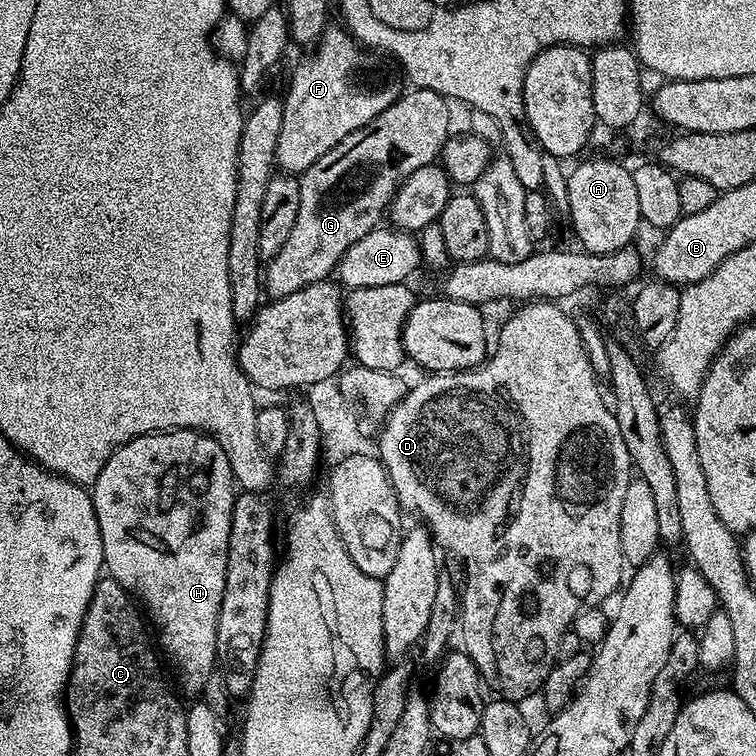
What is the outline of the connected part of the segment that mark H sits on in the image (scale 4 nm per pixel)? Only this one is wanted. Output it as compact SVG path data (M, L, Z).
M176 428L176 429L174 429L174 431L172 431L172 432L151 432L151 434L150 434L150 435L148 435L148 436L135 436L135 438L134 438L134 439L133 439L133 440L131 440L131 441L130 441L130 442L126 442L126 443L125 443L125 444L124 444L124 445L123 445L123 446L122 446L122 447L121 447L121 448L119 448L119 449L118 449L118 450L117 450L117 451L116 451L116 452L115 452L115 453L114 453L114 454L110 454L110 458L109 458L109 459L108 459L108 461L107 461L107 462L105 462L105 464L104 464L104 465L103 465L103 466L102 466L102 470L101 470L101 471L100 471L100 473L99 473L99 474L98 474L98 478L97 478L97 479L96 479L96 481L94 481L94 482L93 482L93 484L92 484L92 485L90 485L90 495L91 495L91 498L92 498L92 501L93 501L93 502L94 502L94 514L95 514L95 515L96 515L96 517L97 517L97 518L98 518L98 530L99 530L99 531L100 531L100 533L101 533L101 534L102 534L102 546L103 546L103 547L104 547L104 568L105 568L105 569L106 569L106 572L107 572L107 575L108 575L108 576L109 576L109 577L111 577L111 579L113 579L113 580L116 580L116 581L117 581L117 582L118 582L118 583L119 583L119 584L121 584L121 585L122 585L122 586L123 586L123 587L124 587L124 588L125 588L125 589L126 589L126 590L127 590L127 592L128 592L128 595L129 595L129 596L131 596L131 597L133 597L133 598L135 598L135 599L136 599L136 600L137 600L137 601L139 601L139 603L140 603L140 604L141 604L141 605L142 605L142 608L143 608L143 611L144 611L144 612L145 612L145 613L146 613L146 616L147 616L147 619L148 619L148 620L149 620L149 621L150 621L150 624L151 624L151 627L152 627L152 628L153 628L153 629L154 629L154 632L155 632L155 628L154 628L154 627L156 627L156 632L157 632L157 634L158 634L158 635L160 635L160 644L161 644L161 645L160 645L160 644L159 644L159 647L160 647L160 648L161 648L161 649L162 649L162 652L163 652L163 648L162 648L162 647L164 647L164 652L165 652L165 654L166 654L166 655L168 655L168 656L169 656L169 658L170 658L170 659L172 659L172 664L173 664L173 666L174 666L174 667L176 667L176 668L177 668L177 670L178 670L178 671L180 671L180 672L181 672L181 676L180 676L180 680L181 680L181 682L182 682L182 683L184 683L184 684L185 684L185 686L186 686L186 687L188 687L188 688L193 688L193 690L194 690L194 691L196 691L196 694L200 694L200 693L203 693L203 690L204 690L204 683L205 683L205 682L207 682L207 679L208 679L208 678L210 678L210 676L211 676L211 674L212 674L212 672L213 672L213 669L215 669L215 668L216 668L216 667L217 667L217 664L218 664L218 657L217 657L217 655L216 655L216 643L217 643L217 642L218 642L218 614L219 614L219 613L220 613L220 611L221 611L221 610L222 610L222 594L223 594L223 593L224 593L224 591L225 591L225 590L226 590L226 558L227 558L227 557L228 557L228 543L229 543L229 542L230 542L230 522L231 522L231 521L232 521L232 503L233 503L233 502L235 502L235 501L236 501L236 497L237 497L237 495L238 495L238 492L237 492L237 489L236 489L236 488L235 488L235 487L234 487L234 481L233 481L233 479L232 479L232 471L231 471L231 470L230 470L230 462L229 462L229 461L228 461L228 459L227 459L227 458L226 458L226 450L222 450L222 446L218 446L218 442L217 442L217 441L216 441L216 439L214 439L214 438L213 438L213 436L205 436L205 435L204 435L204 433L203 433L203 432L196 432L196 431L194 431L194 430L193 430L193 428Z

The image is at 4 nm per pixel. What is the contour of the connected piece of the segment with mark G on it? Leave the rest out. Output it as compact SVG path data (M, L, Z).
M412 88L405 91L389 108L382 110L382 114L366 122L366 126L354 130L354 134L346 134L346 138L342 138L334 150L326 150L326 154L322 154L314 166L306 169L299 177L300 205L298 218L294 218L294 230L290 230L290 238L286 238L282 250L267 261L262 272L262 288L269 297L294 294L294 290L302 290L314 282L329 279L337 271L346 250L350 250L358 238L366 238L366 234L381 227L388 205L400 189L401 182L414 174L414 170L422 170L422 166L433 163L448 141L446 104L445 97L434 90Z

